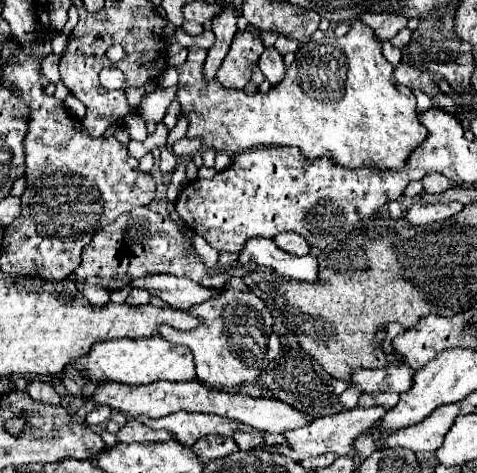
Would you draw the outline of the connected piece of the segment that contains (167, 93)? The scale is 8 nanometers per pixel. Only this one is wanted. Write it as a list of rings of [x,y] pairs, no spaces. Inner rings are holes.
[[[170,87],[170,89],[156,89],[152,93],[148,93],[140,107],[138,107],[138,115],[146,121],[146,123],[156,123],[156,121],[162,121],[168,105],[174,101],[176,97],[176,87]]]

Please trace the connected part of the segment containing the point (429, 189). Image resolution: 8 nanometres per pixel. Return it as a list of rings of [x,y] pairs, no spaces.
[[[428,173],[422,179],[422,185],[424,185],[426,193],[440,193],[440,191],[446,191],[450,187],[450,181],[440,173]]]

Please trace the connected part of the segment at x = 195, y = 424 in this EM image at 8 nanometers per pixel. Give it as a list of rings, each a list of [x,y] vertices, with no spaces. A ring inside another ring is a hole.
[[[176,411],[176,413],[170,413],[168,417],[162,417],[162,419],[150,419],[146,415],[140,415],[136,419],[150,425],[152,429],[170,431],[186,447],[192,447],[196,443],[196,439],[200,439],[202,435],[208,435],[208,433],[232,435],[236,429],[260,433],[260,431],[254,431],[252,427],[240,425],[238,421],[228,421],[226,417],[212,417],[212,415],[188,413],[188,411]]]

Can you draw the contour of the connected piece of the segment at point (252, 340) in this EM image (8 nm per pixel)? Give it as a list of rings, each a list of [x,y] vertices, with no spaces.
[[[240,277],[228,279],[224,287],[216,289],[214,297],[200,305],[192,305],[186,311],[202,321],[196,329],[178,331],[170,325],[160,325],[158,335],[172,345],[186,345],[192,351],[198,381],[232,389],[270,373],[272,383],[272,365],[282,349],[280,339],[276,333],[272,333],[272,315],[268,313],[266,305],[244,285]]]

